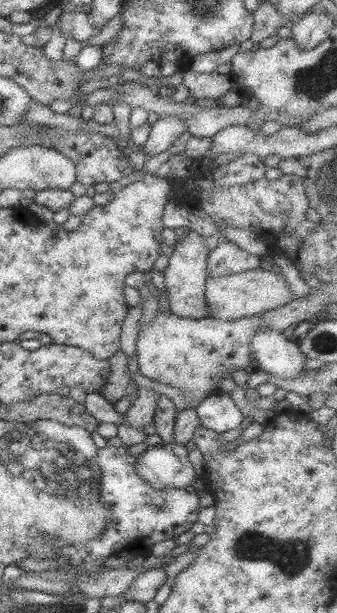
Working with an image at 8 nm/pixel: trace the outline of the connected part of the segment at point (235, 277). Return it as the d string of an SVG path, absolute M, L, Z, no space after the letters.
M270 269L235 273L216 279L207 277L204 284L204 301L210 311L208 317L220 321L232 321L257 316L262 312L282 307L294 299L288 288L289 285L283 277Z

